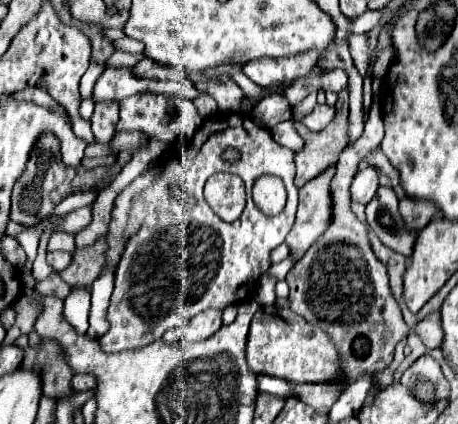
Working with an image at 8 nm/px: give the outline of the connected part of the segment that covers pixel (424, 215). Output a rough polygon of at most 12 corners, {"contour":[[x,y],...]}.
{"contour":[[400,200],[408,232],[422,230],[438,210],[432,202]]}

